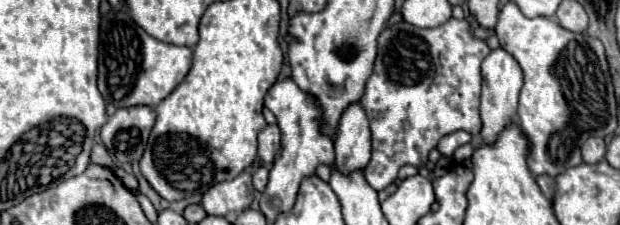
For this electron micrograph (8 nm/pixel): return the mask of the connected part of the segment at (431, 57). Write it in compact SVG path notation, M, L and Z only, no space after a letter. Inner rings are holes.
M449 18L445 24L437 28L415 28L407 22L397 22L393 26L387 26L379 36L379 52L375 60L375 68L371 78L367 80L365 94L361 98L361 106L369 118L371 128L371 162L365 168L365 180L367 184L381 192L389 184L397 180L397 172L405 164L413 166L425 166L427 156L433 148L437 148L437 142L457 130L467 130L473 136L481 130L481 118L479 118L479 94L481 94L481 62L491 50L483 40L471 38L467 20L455 20Z

